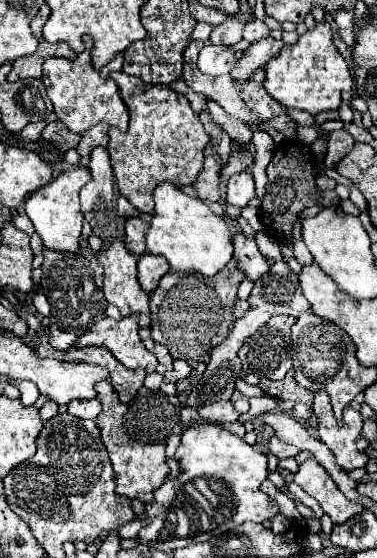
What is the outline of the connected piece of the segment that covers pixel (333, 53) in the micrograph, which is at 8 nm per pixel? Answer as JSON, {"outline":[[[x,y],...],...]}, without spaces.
{"outline":[[[317,23],[315,29],[299,37],[295,45],[285,45],[279,57],[265,65],[265,91],[285,105],[287,109],[301,109],[311,115],[337,109],[341,105],[341,93],[353,89],[353,75],[347,61],[333,45],[333,33],[329,23]]]}

